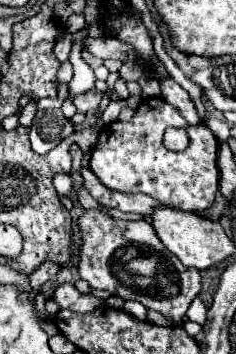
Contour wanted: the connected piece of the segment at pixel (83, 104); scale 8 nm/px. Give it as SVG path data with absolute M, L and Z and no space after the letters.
M89 90L89 92L85 92L85 94L75 96L75 98L73 98L73 104L77 106L77 112L83 112L83 114L95 112L95 110L99 108L101 96L103 96L103 94L101 94L99 90Z

